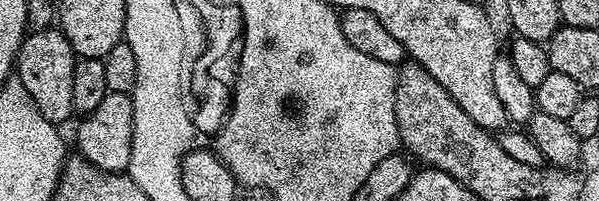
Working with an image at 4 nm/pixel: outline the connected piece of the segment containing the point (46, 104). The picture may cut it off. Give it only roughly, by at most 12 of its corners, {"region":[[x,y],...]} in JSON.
{"region":[[61,29],[31,30],[17,79],[56,125],[74,115],[72,45]]}

